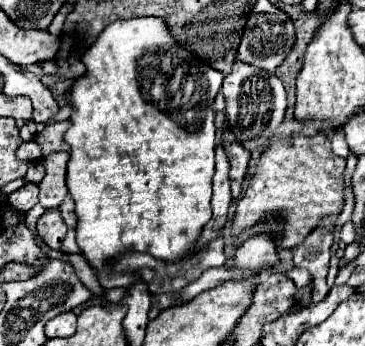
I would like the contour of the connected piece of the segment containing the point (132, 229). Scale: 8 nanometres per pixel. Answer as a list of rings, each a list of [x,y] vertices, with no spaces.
[[[139,17],[139,19],[123,19],[107,25],[101,33],[99,39],[83,53],[83,65],[85,65],[85,75],[77,79],[71,89],[69,89],[69,103],[73,107],[71,113],[71,127],[67,129],[67,135],[63,137],[69,147],[71,147],[71,157],[69,157],[69,167],[67,167],[67,189],[75,201],[75,215],[79,219],[77,225],[77,243],[91,263],[93,269],[101,271],[105,265],[109,265],[109,257],[123,253],[123,251],[141,251],[149,253],[153,257],[165,259],[165,261],[175,261],[181,259],[197,241],[197,235],[201,233],[203,225],[211,219],[211,177],[215,171],[215,111],[213,111],[213,101],[215,95],[221,89],[223,83],[223,73],[211,69],[211,67],[199,67],[199,75],[191,75],[181,61],[181,47],[179,43],[167,33],[169,27],[163,19],[155,17]]]

